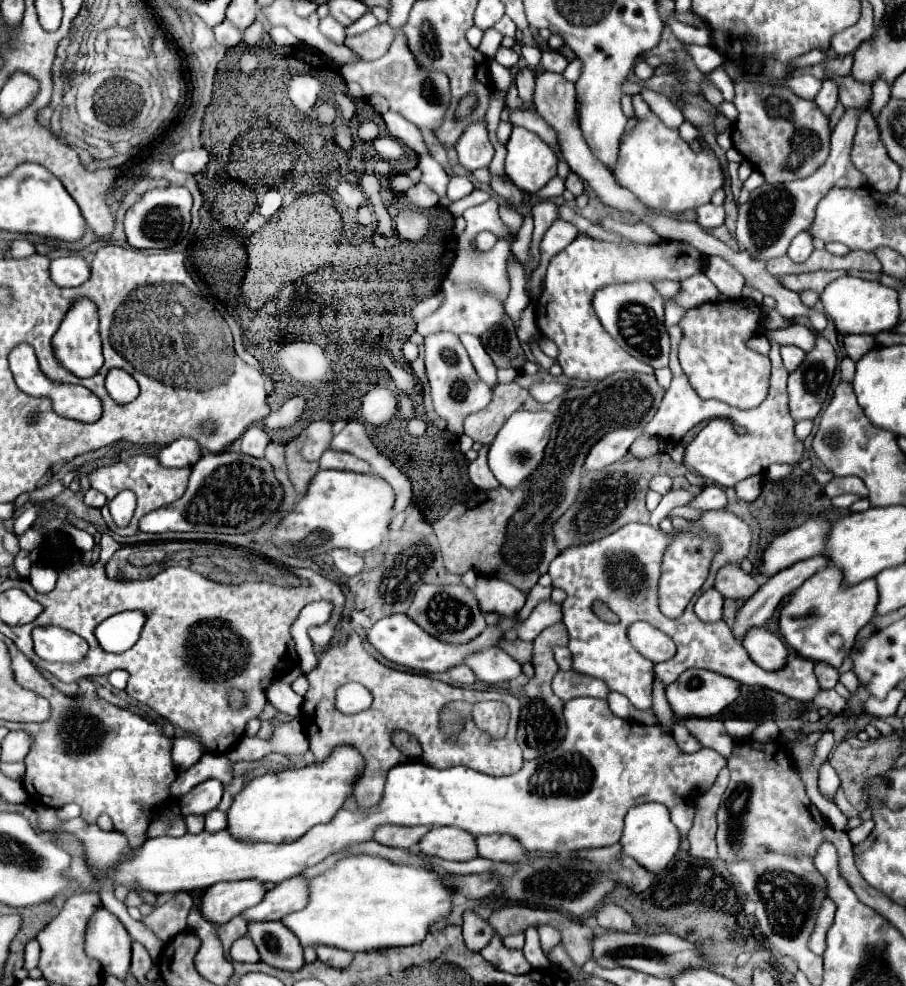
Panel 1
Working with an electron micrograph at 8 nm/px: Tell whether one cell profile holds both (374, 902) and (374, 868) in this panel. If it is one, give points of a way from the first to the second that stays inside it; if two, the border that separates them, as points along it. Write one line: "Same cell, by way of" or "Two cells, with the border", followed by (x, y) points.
Same cell, by way of (375, 885)

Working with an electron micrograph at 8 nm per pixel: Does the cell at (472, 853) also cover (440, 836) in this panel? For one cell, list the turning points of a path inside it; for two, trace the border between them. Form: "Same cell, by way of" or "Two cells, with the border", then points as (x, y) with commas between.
Same cell, by way of (456, 849)

